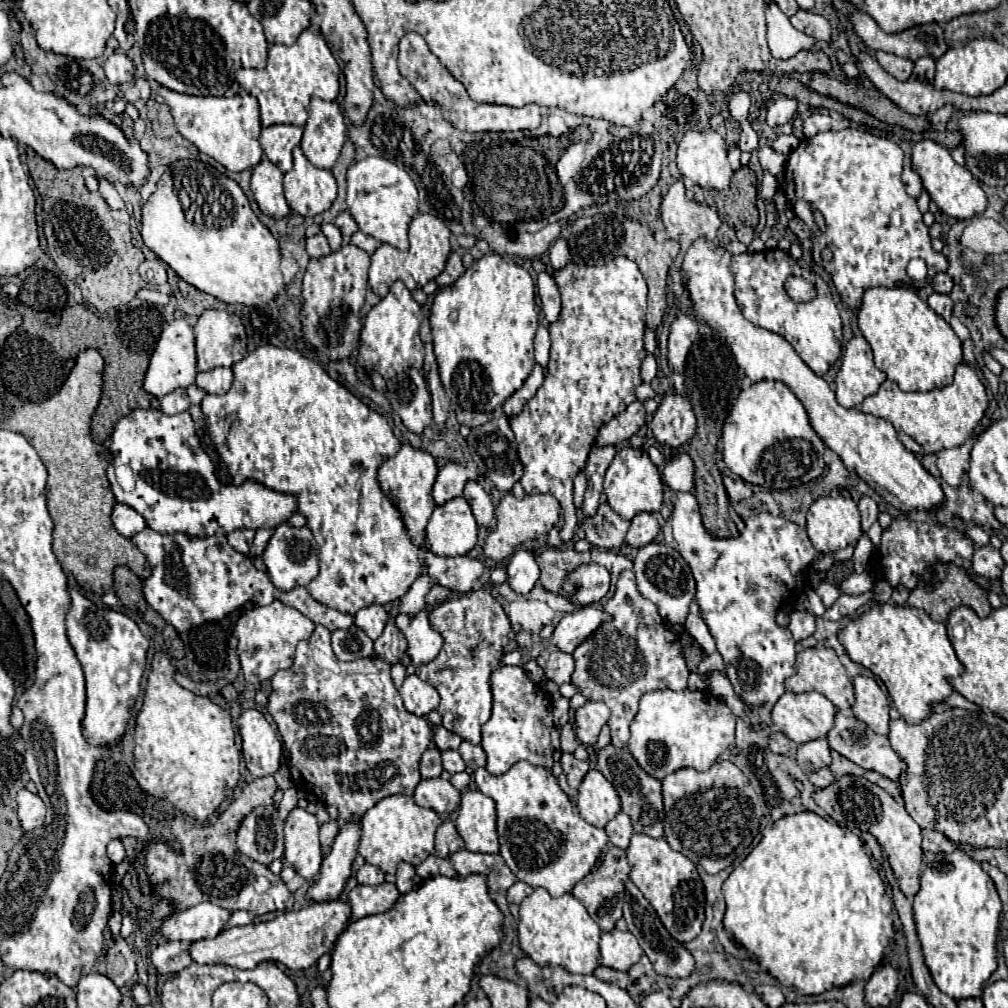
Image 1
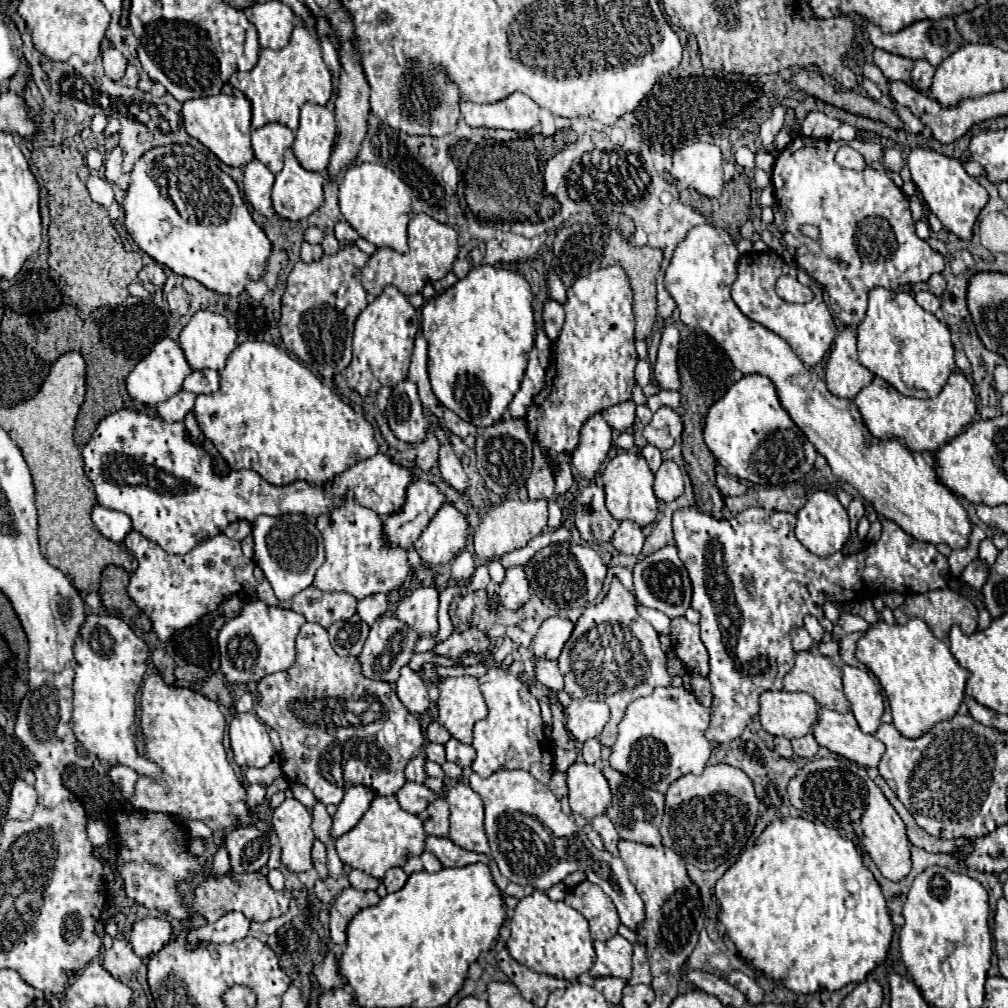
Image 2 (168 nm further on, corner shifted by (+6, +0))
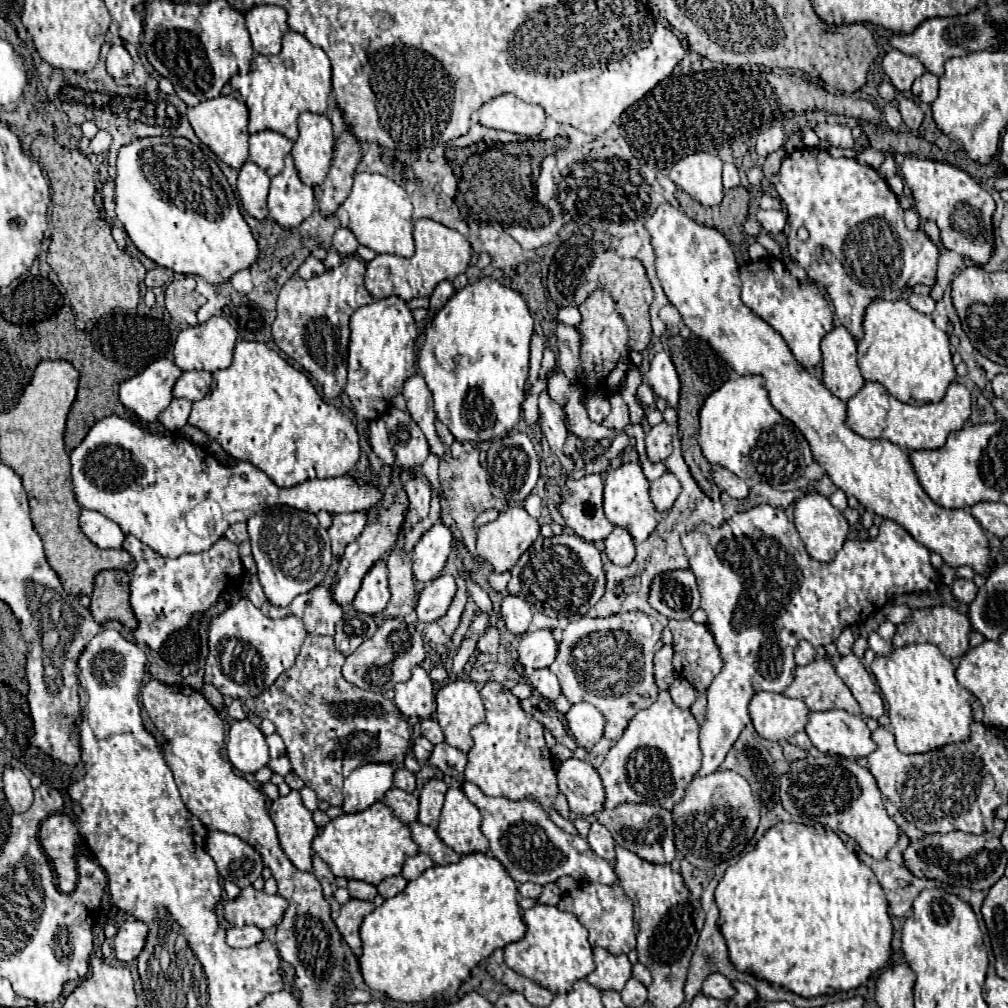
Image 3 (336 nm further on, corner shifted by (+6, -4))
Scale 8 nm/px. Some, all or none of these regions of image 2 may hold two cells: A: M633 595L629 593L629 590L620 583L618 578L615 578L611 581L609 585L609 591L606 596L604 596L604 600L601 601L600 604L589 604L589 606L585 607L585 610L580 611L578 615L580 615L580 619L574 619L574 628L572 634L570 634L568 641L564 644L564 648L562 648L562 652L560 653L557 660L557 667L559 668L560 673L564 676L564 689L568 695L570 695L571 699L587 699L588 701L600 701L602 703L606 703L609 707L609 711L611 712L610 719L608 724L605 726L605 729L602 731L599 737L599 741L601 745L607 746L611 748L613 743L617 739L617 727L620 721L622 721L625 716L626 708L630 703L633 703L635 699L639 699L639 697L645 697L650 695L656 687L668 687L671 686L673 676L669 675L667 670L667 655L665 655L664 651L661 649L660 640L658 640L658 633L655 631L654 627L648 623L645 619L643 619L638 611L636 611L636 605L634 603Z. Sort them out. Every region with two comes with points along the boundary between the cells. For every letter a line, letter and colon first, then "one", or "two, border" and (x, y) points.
A: one

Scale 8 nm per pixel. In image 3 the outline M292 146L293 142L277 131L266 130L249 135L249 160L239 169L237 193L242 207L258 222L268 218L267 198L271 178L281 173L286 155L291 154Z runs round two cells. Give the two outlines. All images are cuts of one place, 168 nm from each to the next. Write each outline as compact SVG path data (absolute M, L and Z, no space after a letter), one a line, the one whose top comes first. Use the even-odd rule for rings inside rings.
M260 131L249 135L249 160L271 178L281 173L293 142L277 131Z
M247 160L239 169L237 180L237 193L245 211L258 222L267 219L271 177L252 160Z

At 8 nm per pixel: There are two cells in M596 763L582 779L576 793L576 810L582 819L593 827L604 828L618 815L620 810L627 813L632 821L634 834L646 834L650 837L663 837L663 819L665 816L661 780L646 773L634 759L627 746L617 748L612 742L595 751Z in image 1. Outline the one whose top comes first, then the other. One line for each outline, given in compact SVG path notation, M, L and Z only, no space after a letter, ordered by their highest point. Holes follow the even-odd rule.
M612 742L595 751L596 763L593 767L604 775L616 789L621 800L621 811L627 813L632 821L634 834L646 834L650 837L663 837L663 819L665 816L661 780L646 773L634 759L627 746L617 748Z
M593 766L575 793L577 812L593 827L606 827L622 808L614 786Z

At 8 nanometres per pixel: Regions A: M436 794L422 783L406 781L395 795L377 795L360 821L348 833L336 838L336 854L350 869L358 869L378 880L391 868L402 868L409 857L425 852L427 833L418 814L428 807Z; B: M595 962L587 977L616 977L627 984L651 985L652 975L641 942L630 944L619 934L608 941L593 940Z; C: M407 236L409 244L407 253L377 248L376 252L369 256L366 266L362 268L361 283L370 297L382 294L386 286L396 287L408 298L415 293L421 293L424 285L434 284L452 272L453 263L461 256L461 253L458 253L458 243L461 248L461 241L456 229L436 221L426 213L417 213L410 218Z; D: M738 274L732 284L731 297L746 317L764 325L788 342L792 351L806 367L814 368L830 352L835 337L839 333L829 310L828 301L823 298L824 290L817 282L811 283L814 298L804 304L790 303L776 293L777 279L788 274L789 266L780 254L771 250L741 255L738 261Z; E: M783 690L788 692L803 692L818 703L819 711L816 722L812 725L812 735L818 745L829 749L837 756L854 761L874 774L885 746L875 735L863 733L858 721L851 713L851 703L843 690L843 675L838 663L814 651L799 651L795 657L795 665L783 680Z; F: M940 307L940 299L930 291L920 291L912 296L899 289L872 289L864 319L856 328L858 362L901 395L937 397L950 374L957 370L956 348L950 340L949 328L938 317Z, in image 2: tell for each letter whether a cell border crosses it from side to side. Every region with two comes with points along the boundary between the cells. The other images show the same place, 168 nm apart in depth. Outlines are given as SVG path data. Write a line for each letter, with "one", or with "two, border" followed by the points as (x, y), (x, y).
A: two, border (395, 795), (397, 802), (406, 811), (417, 815)
B: two, border (633, 945), (631, 976), (627, 981)
C: one
D: one
E: two, border (819, 708), (824, 706), (839, 712), (850, 712)
F: two, border (914, 295), (914, 299), (927, 312), (937, 315)

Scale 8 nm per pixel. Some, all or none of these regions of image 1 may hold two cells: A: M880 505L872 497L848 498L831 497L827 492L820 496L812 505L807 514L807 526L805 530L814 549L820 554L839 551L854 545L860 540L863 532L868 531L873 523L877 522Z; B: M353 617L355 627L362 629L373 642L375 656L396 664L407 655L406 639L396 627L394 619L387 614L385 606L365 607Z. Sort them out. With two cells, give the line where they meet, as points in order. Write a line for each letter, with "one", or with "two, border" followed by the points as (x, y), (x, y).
A: two, border (857, 499), (856, 504), (860, 516), (860, 526), (863, 531)
B: two, border (390, 617), (381, 633), (372, 641)

